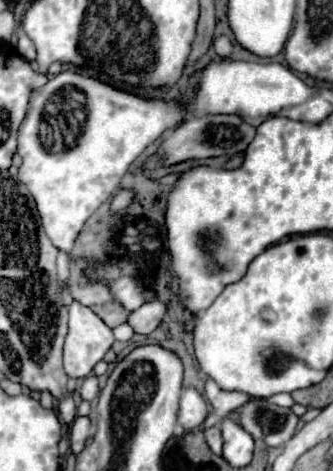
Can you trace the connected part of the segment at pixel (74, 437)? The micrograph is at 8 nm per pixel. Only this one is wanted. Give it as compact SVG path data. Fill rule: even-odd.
M75 417L71 429L69 429L69 443L71 443L71 451L73 455L79 455L85 447L85 441L89 439L91 433L91 423L89 417Z

